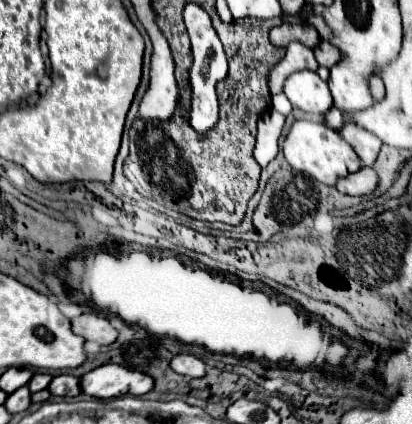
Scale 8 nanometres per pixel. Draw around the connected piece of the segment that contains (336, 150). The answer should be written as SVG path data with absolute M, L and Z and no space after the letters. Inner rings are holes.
M296 121L284 141L282 151L284 151L286 161L294 169L312 175L314 179L318 179L326 185L336 185L338 177L344 177L344 175L360 169L356 151L342 139L339 131L322 125L322 123L314 123L314 121Z

